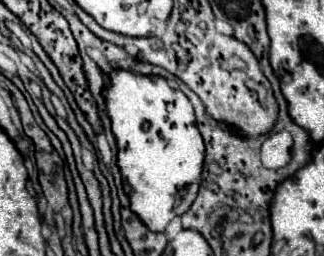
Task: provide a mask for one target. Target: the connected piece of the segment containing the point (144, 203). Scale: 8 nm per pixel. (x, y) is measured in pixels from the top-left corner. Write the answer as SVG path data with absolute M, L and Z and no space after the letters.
M113 70L107 84L107 114L117 140L117 164L123 174L125 194L131 200L131 210L143 220L145 226L149 226L149 230L165 232L167 224L175 216L189 210L201 184L205 146L195 124L193 106L181 90L169 88L167 80L161 76L141 76L127 70Z

